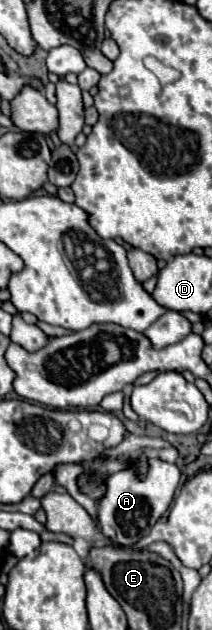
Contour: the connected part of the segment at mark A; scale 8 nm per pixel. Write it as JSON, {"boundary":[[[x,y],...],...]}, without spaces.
{"boundary":[[[147,454],[147,474],[145,476],[139,476],[137,468],[139,468],[141,460],[137,456],[131,456],[127,460],[127,466],[115,474],[107,474],[103,476],[101,484],[105,486],[105,492],[103,492],[103,498],[97,500],[97,522],[99,522],[99,528],[101,532],[113,542],[113,544],[123,544],[123,546],[129,546],[129,544],[135,544],[139,538],[147,536],[151,526],[169,510],[169,504],[173,500],[173,494],[179,486],[179,480],[181,480],[181,470],[177,468],[177,464],[169,464],[169,462],[163,462],[161,458],[157,456],[151,456]]]}

